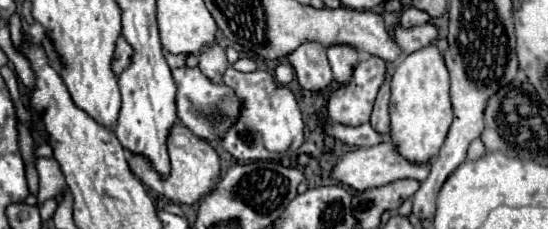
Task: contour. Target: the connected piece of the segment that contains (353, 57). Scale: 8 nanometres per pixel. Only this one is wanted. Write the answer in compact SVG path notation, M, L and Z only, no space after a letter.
M329 46L327 58L333 68L333 76L337 82L347 82L355 64L359 62L359 52L353 46Z

